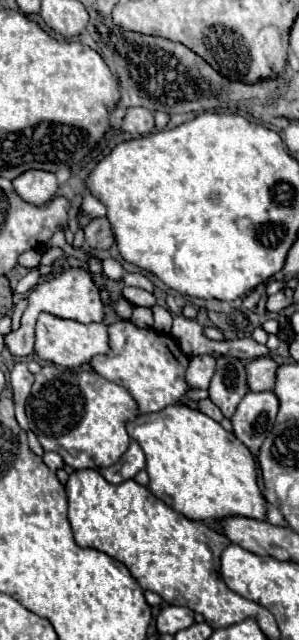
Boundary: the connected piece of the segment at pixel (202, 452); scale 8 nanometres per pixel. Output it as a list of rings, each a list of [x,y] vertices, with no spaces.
[[[170,405],[158,413],[138,415],[134,421],[126,425],[126,429],[128,435],[140,443],[146,455],[146,471],[150,475],[148,489],[152,491],[154,497],[162,499],[168,507],[186,515],[186,519],[202,521],[216,531],[222,531],[220,527],[222,519],[232,515],[266,521],[268,503],[258,487],[258,471],[250,449],[242,447],[242,443],[234,439],[234,433],[228,433],[220,423],[216,423],[202,411],[186,405]]]

